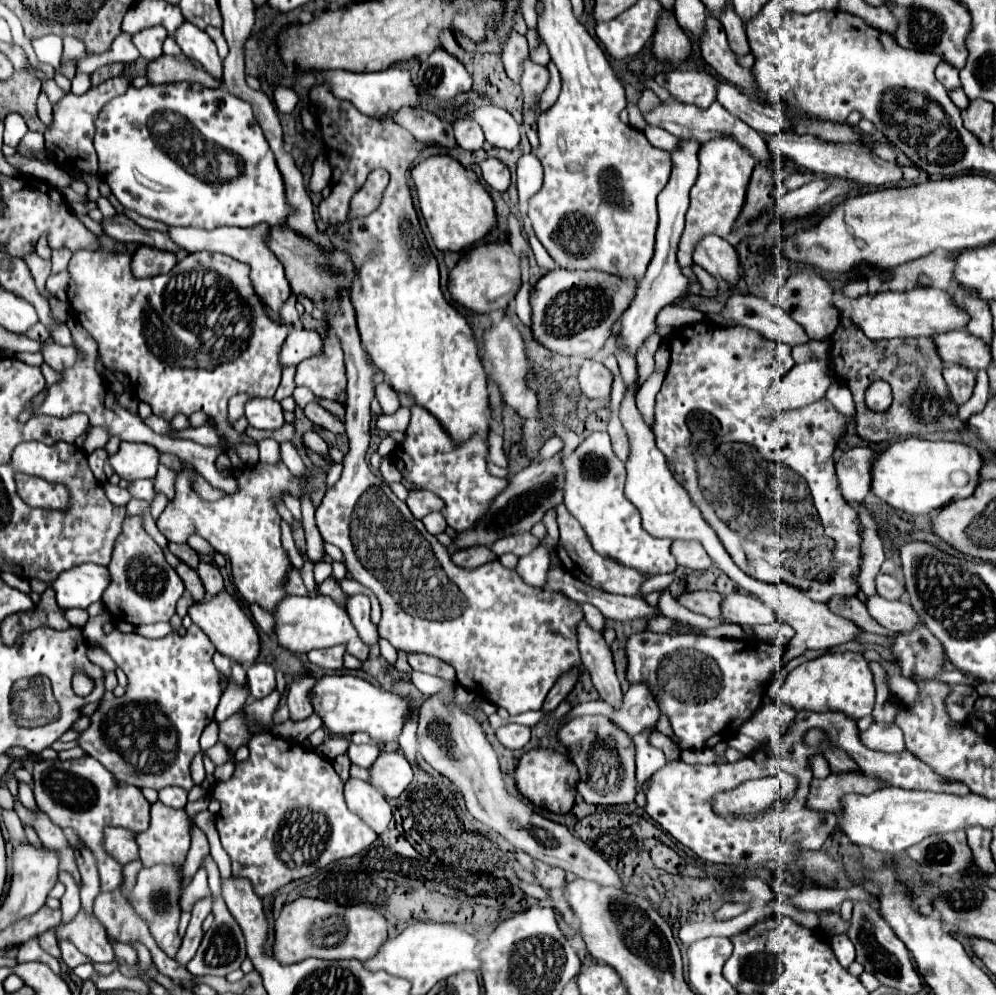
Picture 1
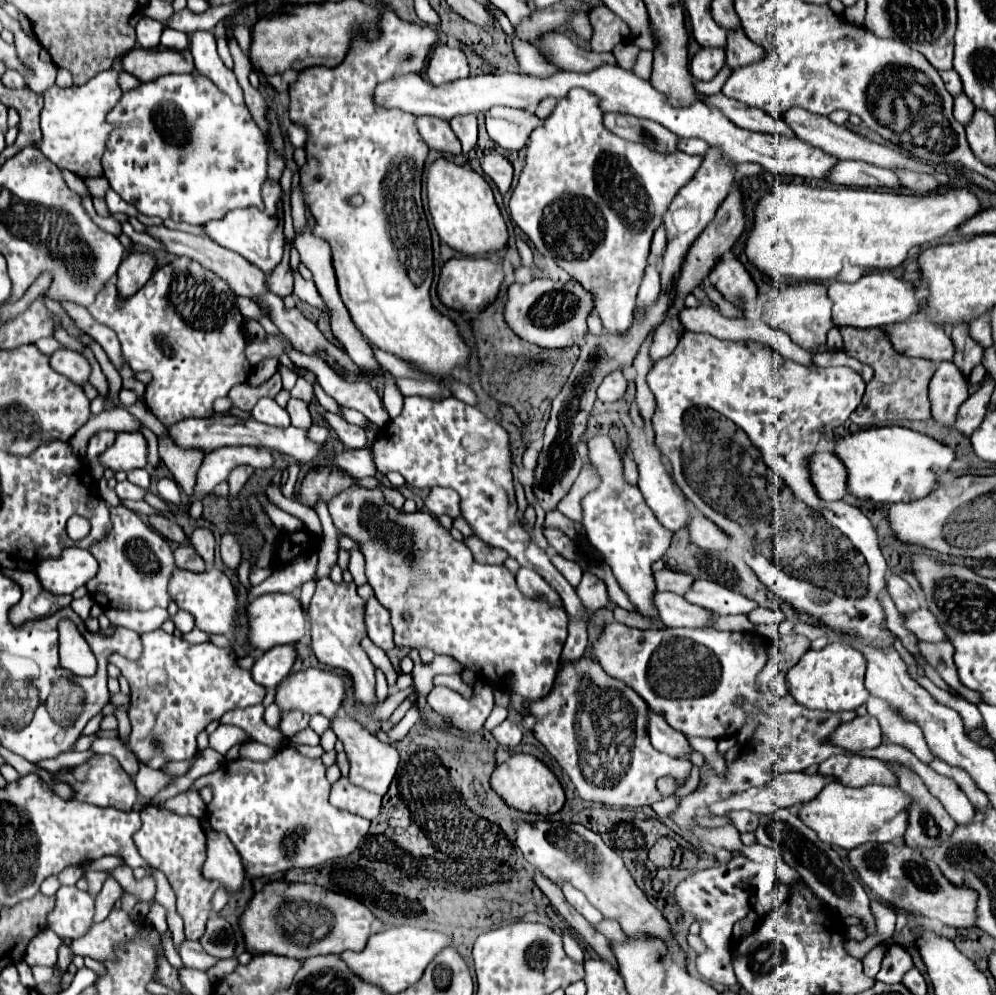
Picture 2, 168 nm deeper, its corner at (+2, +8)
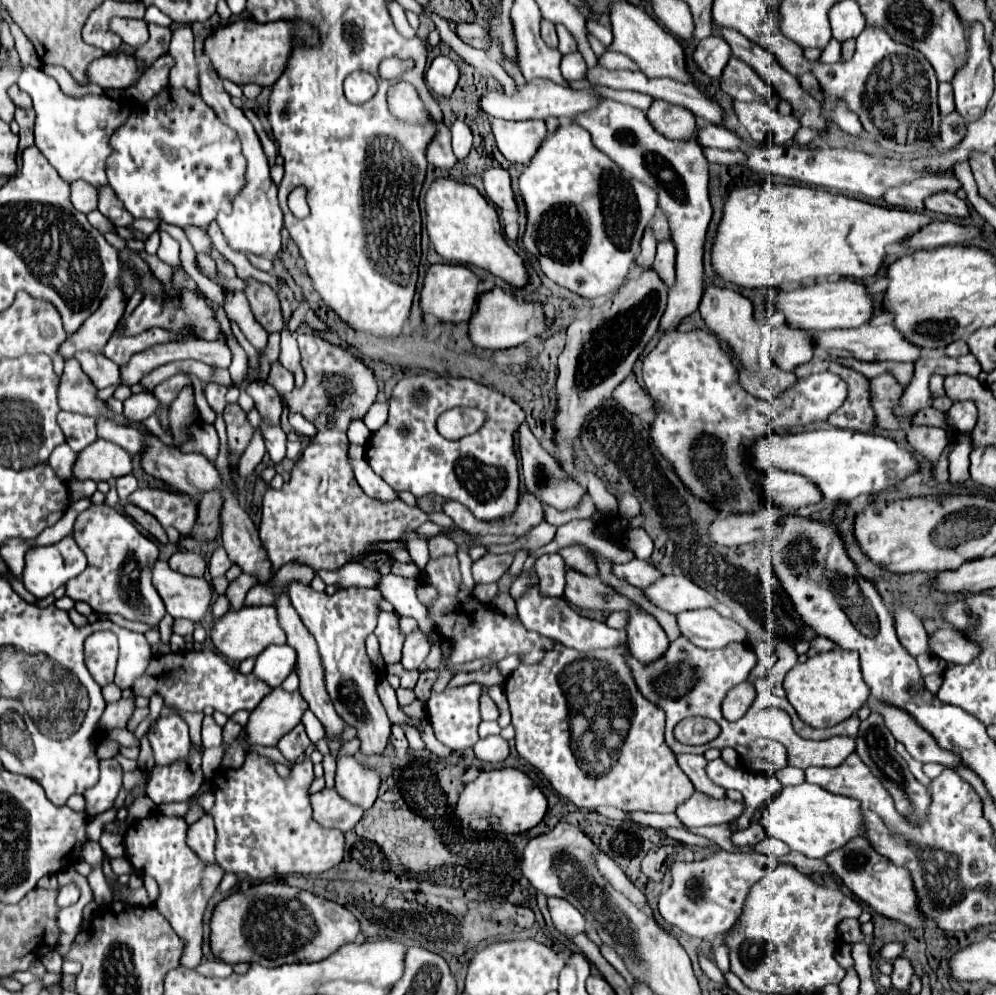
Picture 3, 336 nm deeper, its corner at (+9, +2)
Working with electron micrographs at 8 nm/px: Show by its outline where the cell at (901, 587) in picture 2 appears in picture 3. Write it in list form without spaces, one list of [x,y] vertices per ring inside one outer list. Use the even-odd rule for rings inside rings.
[[[896,610],[896,632],[900,644],[908,650],[910,656],[920,656],[928,652],[928,634],[912,610]]]

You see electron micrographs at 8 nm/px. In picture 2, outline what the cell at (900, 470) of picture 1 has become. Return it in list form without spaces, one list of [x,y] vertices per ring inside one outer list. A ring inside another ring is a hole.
[[[883,426],[847,434],[835,442],[835,452],[849,470],[849,494],[883,504],[913,502],[929,496],[937,488],[939,476],[945,474],[955,460],[953,448],[947,444],[903,426]]]

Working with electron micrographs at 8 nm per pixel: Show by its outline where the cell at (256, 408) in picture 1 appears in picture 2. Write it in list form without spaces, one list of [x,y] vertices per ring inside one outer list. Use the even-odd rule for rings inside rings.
[[[261,398],[257,400],[251,416],[257,420],[257,422],[263,422],[263,424],[269,424],[269,426],[289,426],[289,414],[287,410],[283,410],[273,398]]]

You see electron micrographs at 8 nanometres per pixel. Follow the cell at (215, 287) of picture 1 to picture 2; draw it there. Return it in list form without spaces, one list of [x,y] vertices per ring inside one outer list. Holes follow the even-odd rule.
[[[175,258],[173,262],[165,264],[157,270],[157,276],[151,276],[149,282],[137,290],[129,298],[119,298],[115,280],[109,280],[99,292],[95,302],[87,308],[91,316],[115,330],[121,352],[131,370],[135,372],[149,372],[151,382],[147,384],[145,404],[149,410],[165,424],[177,424],[185,418],[211,418],[211,402],[215,398],[227,396],[227,392],[247,380],[251,372],[251,364],[245,356],[245,348],[249,344],[245,334],[245,318],[239,312],[237,318],[237,294],[231,286],[219,278],[213,270],[205,268],[193,258]]]

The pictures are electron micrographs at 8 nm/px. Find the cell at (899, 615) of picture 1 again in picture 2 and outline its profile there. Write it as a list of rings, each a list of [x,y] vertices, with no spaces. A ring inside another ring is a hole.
[[[919,608],[915,612],[903,614],[903,624],[921,640],[927,640],[927,642],[945,640],[945,632],[937,626],[937,620],[927,608]]]

